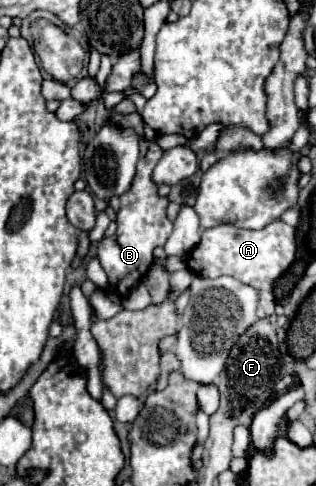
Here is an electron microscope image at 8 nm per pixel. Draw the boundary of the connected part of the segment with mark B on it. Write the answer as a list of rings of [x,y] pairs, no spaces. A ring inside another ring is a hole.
[[[138,112],[132,114],[114,114],[116,118],[120,118],[120,122],[128,122],[128,126],[132,126],[132,130],[136,130],[136,136],[140,138],[140,158],[138,158],[138,172],[136,178],[132,182],[132,188],[120,196],[120,212],[118,212],[118,230],[114,236],[104,238],[98,244],[98,260],[102,264],[102,268],[108,272],[110,278],[110,290],[114,292],[128,292],[130,288],[134,288],[150,270],[154,256],[152,250],[156,246],[166,244],[170,232],[172,232],[172,222],[166,218],[166,206],[168,206],[168,198],[158,194],[158,184],[152,180],[152,170],[158,164],[158,160],[162,158],[162,148],[158,146],[156,138],[146,140],[144,136],[144,120]]]

